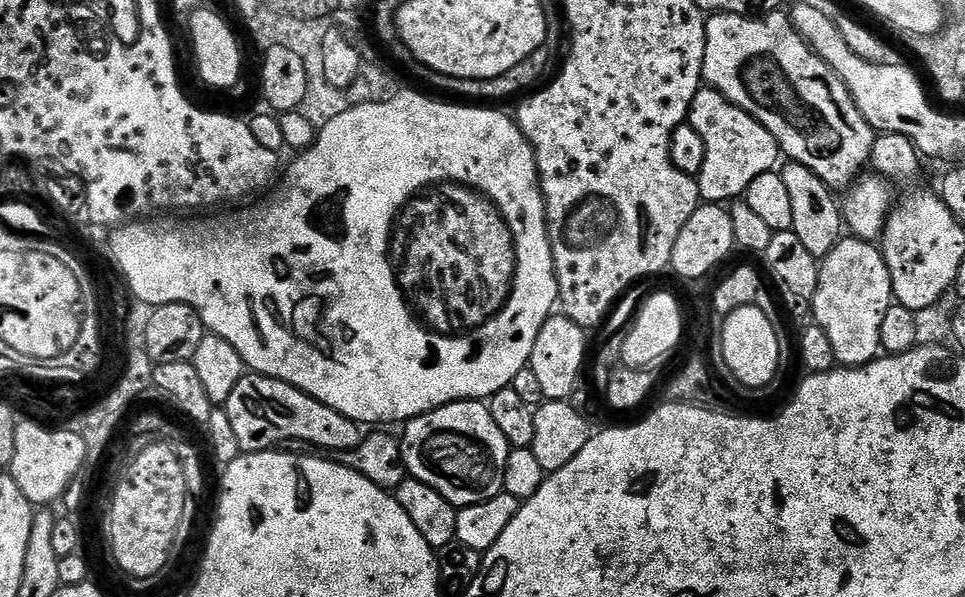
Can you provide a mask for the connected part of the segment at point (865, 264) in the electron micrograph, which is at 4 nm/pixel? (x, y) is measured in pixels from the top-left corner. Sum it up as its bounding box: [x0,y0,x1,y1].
[810,238,894,368]

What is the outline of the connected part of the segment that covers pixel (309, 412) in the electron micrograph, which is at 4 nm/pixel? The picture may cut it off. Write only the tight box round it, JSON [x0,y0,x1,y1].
[223,374,362,453]

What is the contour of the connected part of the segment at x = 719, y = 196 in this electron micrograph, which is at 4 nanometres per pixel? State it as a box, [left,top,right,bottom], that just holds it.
[687,86,781,204]

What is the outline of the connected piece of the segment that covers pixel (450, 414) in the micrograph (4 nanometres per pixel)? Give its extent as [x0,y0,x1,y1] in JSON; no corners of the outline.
[403,400,510,509]

